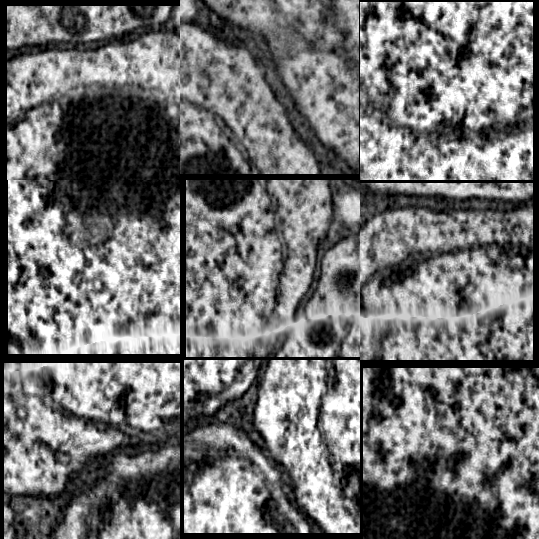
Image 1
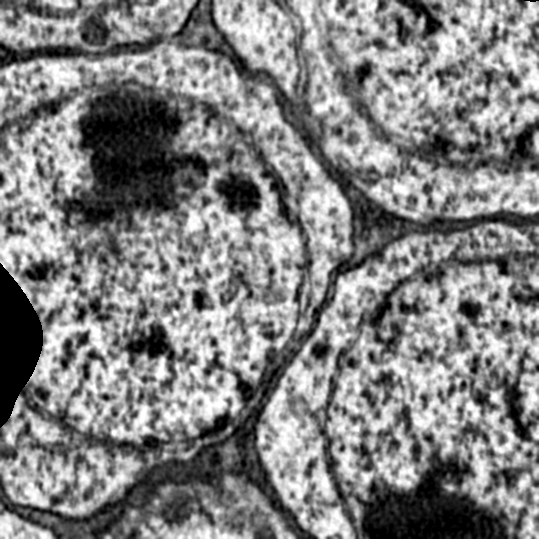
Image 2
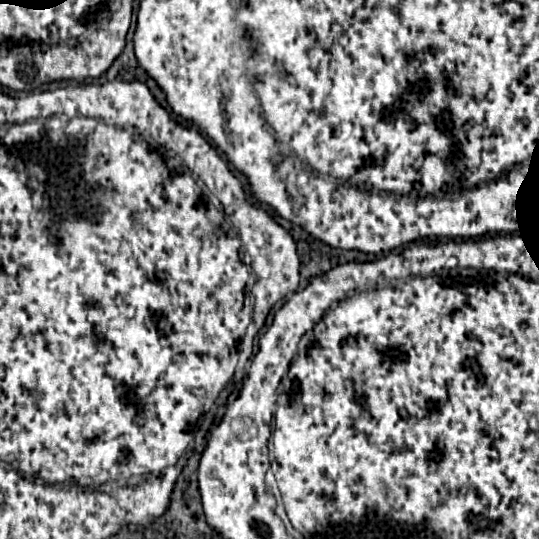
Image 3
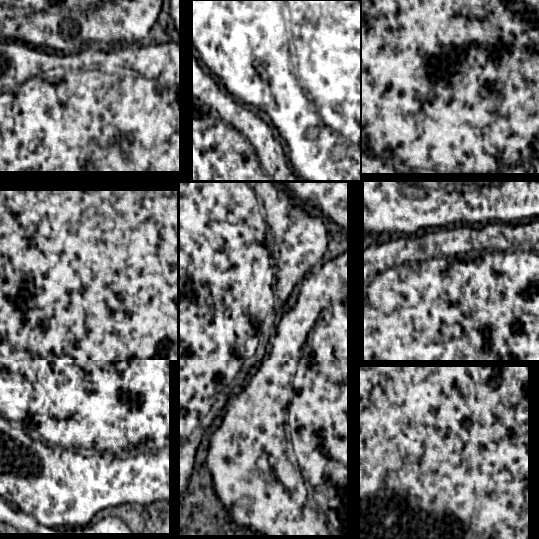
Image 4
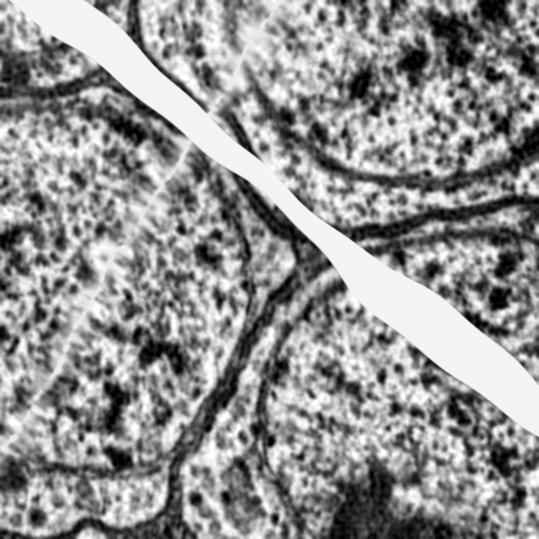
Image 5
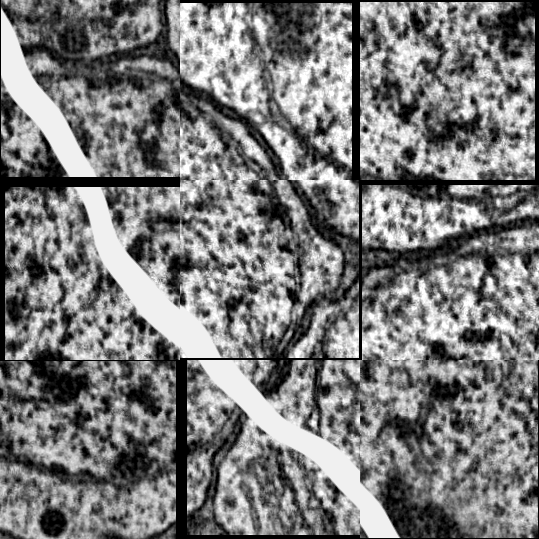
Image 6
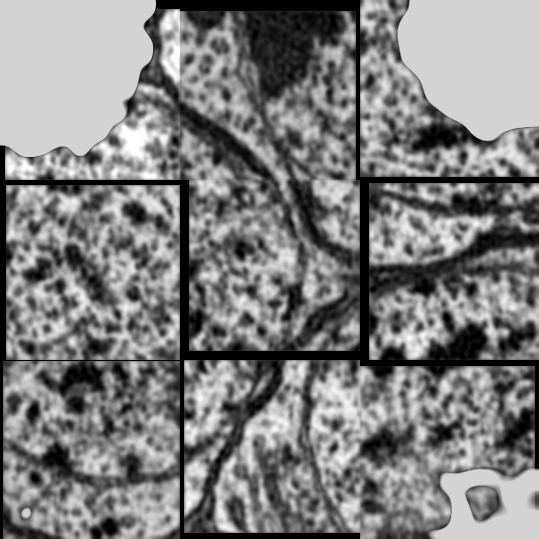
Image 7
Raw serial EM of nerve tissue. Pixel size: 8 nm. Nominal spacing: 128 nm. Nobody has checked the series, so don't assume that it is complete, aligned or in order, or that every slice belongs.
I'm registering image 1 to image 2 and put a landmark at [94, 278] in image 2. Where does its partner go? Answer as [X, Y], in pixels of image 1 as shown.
[77, 265]

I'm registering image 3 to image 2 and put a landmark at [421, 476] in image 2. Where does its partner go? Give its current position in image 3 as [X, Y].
[372, 494]

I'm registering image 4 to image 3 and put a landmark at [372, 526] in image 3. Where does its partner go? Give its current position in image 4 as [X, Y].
[390, 504]

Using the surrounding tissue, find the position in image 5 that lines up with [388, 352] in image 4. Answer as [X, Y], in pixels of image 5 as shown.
[340, 366]

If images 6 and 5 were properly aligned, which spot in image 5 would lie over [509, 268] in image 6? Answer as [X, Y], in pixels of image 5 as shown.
[478, 251]

